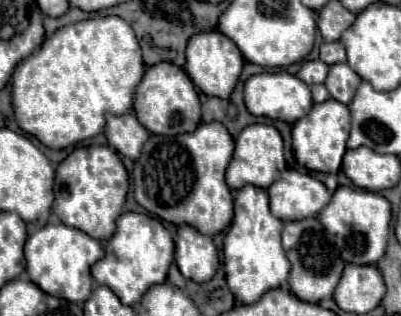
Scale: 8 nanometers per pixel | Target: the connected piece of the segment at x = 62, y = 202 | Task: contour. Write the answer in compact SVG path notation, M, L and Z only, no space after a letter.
M82 146L68 154L56 168L52 212L76 230L86 232L96 240L108 240L116 232L116 218L122 214L130 188L128 172L110 146Z

